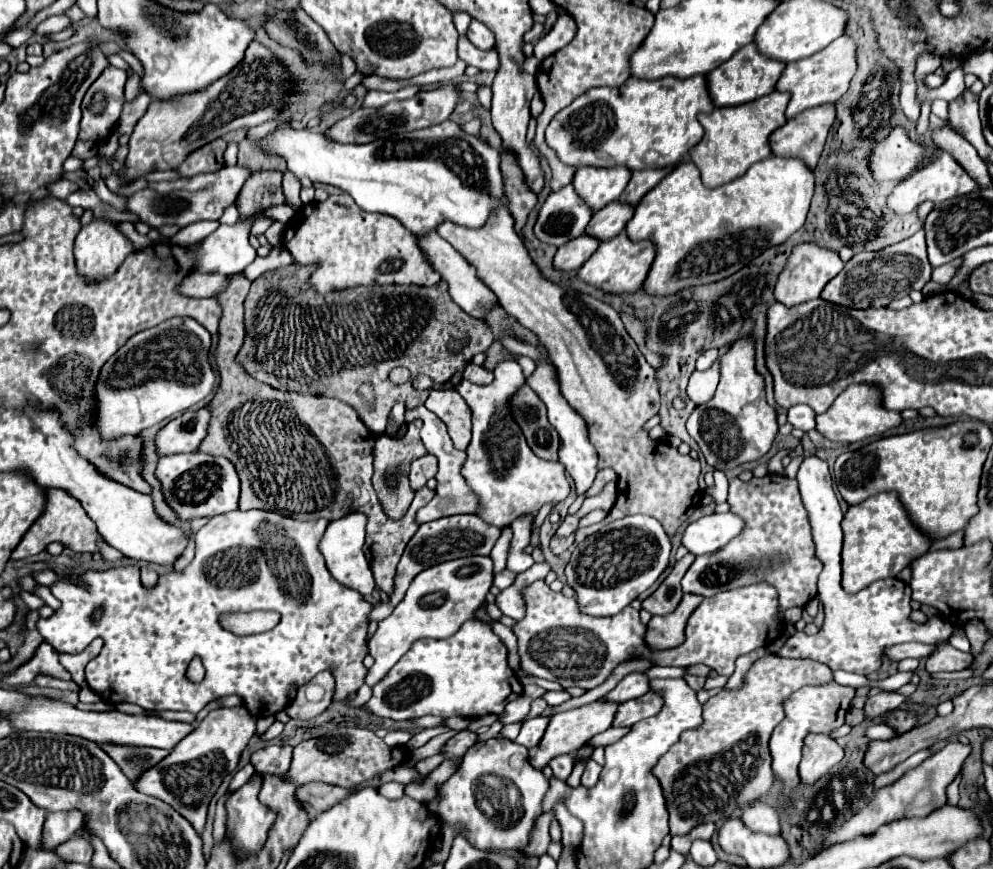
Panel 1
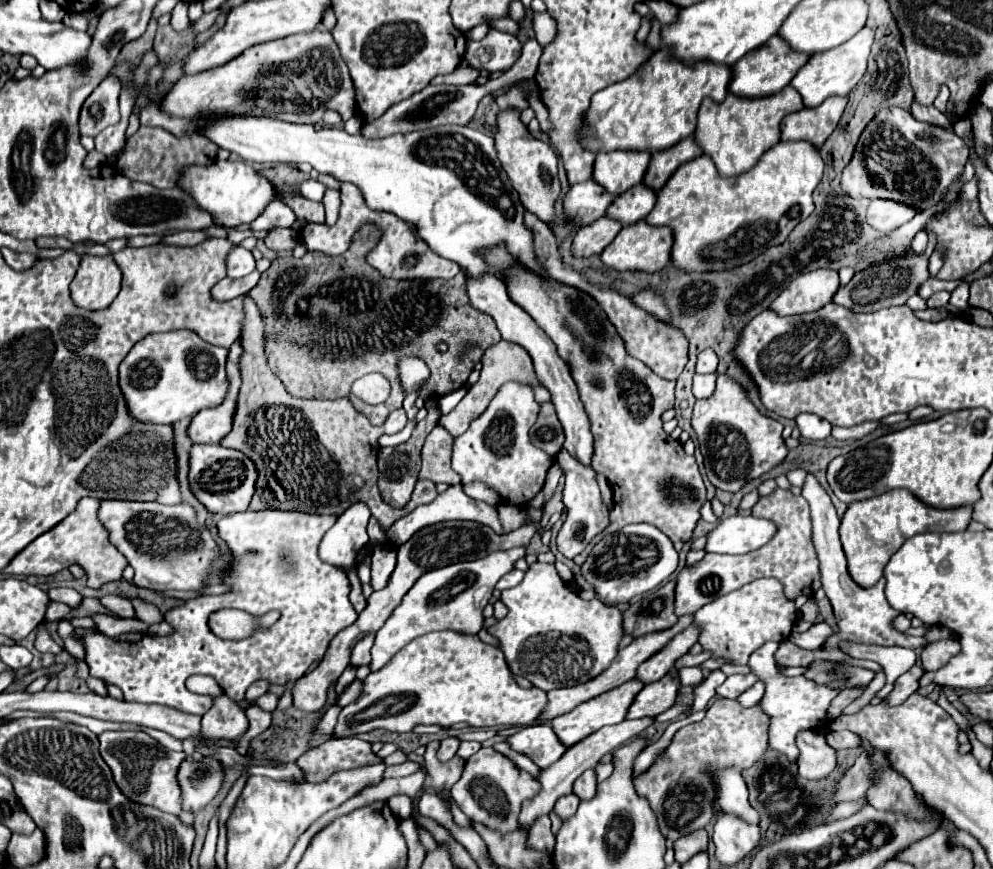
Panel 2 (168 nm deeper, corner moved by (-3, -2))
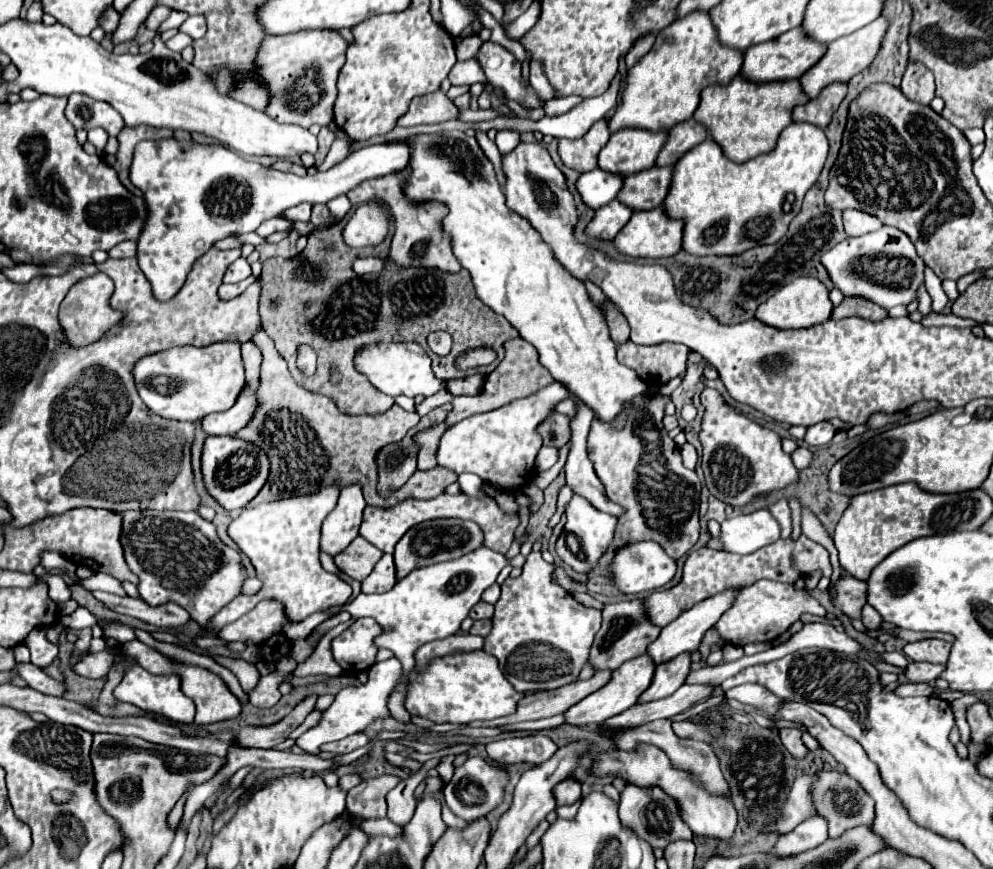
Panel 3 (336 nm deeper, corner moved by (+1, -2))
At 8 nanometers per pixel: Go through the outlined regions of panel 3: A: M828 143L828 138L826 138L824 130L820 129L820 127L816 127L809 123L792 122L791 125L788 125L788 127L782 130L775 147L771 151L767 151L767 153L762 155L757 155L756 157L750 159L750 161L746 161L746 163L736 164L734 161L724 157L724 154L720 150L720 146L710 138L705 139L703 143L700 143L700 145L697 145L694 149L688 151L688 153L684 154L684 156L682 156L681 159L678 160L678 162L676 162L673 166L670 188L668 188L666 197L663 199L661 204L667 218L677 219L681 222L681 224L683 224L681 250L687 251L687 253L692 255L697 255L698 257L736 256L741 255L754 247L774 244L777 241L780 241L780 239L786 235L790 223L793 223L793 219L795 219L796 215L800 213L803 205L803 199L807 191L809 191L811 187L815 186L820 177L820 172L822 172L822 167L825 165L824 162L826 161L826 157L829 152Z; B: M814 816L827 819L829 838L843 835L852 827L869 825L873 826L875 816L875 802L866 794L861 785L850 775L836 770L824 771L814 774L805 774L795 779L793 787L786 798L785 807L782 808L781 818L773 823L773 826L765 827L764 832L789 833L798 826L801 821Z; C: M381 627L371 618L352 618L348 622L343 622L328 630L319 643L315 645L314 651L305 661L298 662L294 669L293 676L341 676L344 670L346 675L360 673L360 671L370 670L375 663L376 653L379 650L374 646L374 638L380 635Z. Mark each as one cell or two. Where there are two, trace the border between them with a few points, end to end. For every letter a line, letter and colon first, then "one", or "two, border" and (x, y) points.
A: one
B: two, border (817, 774), (816, 781), (811, 788), (811, 795), (818, 815)
C: two, border (355, 618), (330, 643), (332, 656), (342, 670)

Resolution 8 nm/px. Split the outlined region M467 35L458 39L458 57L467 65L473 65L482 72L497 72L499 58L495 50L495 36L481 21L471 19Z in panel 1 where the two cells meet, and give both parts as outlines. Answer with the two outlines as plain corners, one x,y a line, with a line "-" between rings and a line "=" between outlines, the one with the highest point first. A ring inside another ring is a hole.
475,18
471,19
471,24
469,24
469,29
467,29
466,34
467,39
471,41
471,44
474,45
475,48
482,50
495,48
496,42
494,34
485,24
475,20
=
460,35
458,39
458,57
465,61
467,65
473,65
482,72
497,72
499,68
499,58
497,50
482,50
475,48
466,35

